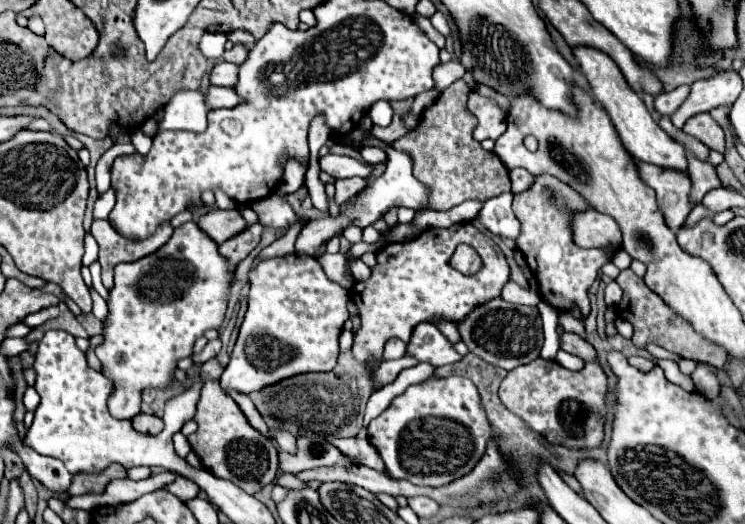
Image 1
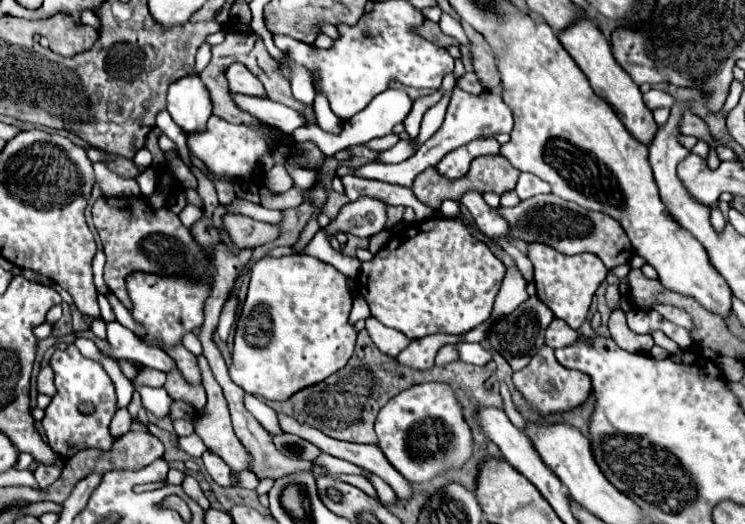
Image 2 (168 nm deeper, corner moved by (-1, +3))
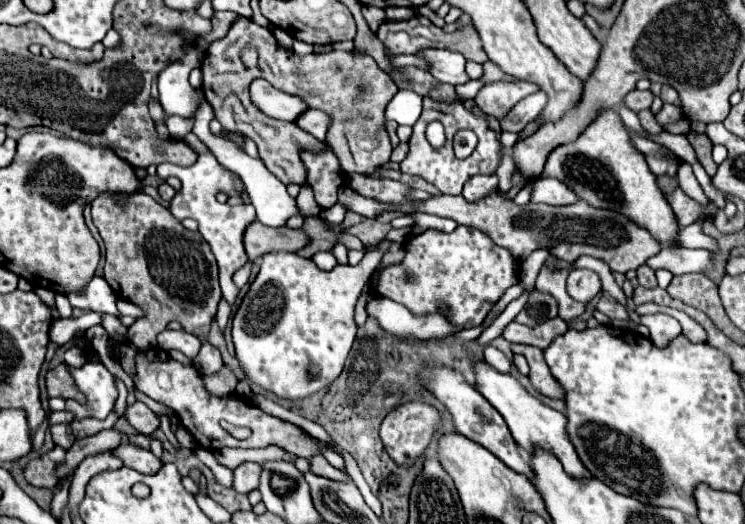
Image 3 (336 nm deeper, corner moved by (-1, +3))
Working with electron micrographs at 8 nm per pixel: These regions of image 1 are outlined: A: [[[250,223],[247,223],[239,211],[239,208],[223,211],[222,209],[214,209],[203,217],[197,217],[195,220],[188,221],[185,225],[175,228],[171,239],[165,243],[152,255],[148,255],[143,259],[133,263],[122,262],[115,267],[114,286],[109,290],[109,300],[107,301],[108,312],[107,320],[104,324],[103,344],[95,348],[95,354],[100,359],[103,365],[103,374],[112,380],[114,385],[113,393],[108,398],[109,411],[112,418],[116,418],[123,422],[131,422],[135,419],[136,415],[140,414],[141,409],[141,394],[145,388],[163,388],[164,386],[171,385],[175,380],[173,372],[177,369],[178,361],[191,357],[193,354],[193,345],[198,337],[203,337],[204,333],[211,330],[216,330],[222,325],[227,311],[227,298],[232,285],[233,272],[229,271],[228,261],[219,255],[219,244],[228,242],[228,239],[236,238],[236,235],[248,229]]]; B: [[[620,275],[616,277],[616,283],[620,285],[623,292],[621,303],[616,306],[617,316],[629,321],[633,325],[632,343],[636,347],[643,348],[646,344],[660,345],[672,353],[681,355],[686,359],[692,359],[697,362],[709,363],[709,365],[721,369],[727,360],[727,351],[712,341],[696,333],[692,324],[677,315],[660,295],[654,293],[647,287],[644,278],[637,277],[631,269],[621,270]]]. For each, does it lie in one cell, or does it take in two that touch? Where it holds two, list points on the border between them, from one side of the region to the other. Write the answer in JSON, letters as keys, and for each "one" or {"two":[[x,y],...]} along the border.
{"A":{"two":[[196,219],[197,224],[218,244]]},"B":"one"}

